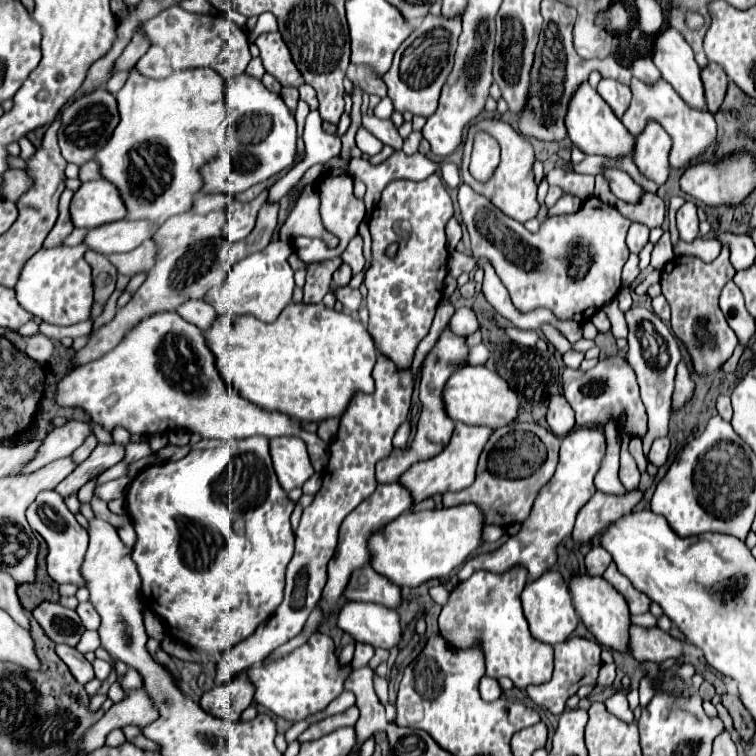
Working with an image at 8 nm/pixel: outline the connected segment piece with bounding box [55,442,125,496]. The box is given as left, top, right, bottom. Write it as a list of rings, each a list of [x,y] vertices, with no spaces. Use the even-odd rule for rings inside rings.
[[[111,442],[111,444],[97,444],[95,450],[89,454],[89,458],[85,462],[81,462],[63,482],[57,484],[57,492],[61,496],[71,496],[73,492],[77,492],[85,482],[89,482],[91,478],[99,476],[103,470],[107,470],[109,466],[121,462],[125,456],[125,446]]]

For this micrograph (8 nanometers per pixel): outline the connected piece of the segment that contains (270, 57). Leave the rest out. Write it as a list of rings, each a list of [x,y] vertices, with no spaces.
[[[279,32],[261,34],[255,40],[255,44],[261,50],[263,66],[271,76],[275,76],[283,86],[295,86],[297,88],[303,84],[303,76],[295,68],[291,54],[289,54],[289,48],[283,42]]]

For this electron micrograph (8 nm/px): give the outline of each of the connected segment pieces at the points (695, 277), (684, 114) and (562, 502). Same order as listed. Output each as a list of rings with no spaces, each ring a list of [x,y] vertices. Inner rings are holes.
[[[725,248],[711,264],[705,264],[699,258],[677,256],[669,264],[665,264],[661,272],[663,296],[671,306],[671,328],[675,336],[685,344],[693,368],[699,376],[717,372],[733,356],[733,350],[739,342],[719,308],[719,294],[733,276],[735,268],[729,264],[729,252]]]
[[[633,78],[631,92],[633,92],[633,100],[631,100],[629,110],[623,114],[621,122],[633,136],[637,136],[645,128],[645,120],[649,120],[649,118],[657,120],[667,130],[667,134],[673,138],[673,148],[669,154],[673,168],[691,166],[695,158],[703,156],[707,152],[707,148],[711,148],[717,142],[717,124],[715,124],[713,114],[689,108],[665,80],[649,86],[649,84],[643,84],[641,80]]]
[[[575,428],[569,432],[563,442],[561,442],[561,452],[559,452],[559,464],[555,476],[541,488],[541,494],[537,496],[537,502],[533,504],[533,510],[529,518],[523,522],[523,528],[519,534],[511,536],[497,552],[491,554],[479,554],[473,560],[465,562],[457,576],[462,582],[468,579],[474,572],[481,570],[491,570],[491,572],[505,572],[515,564],[523,564],[529,570],[529,582],[541,576],[545,570],[549,570],[555,560],[555,548],[557,544],[565,538],[571,536],[575,516],[589,502],[589,498],[597,492],[595,488],[595,474],[601,468],[601,462],[607,452],[607,438],[601,428]]]

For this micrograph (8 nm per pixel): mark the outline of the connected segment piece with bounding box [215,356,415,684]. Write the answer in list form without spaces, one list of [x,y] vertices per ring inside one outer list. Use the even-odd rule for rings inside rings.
[[[379,356],[373,368],[373,380],[375,392],[357,394],[357,398],[353,398],[353,406],[349,406],[349,410],[345,410],[345,414],[341,416],[337,438],[329,446],[329,464],[323,472],[323,486],[315,494],[313,502],[303,510],[301,524],[295,534],[295,554],[287,566],[283,602],[277,606],[275,614],[261,622],[261,626],[257,626],[257,630],[249,638],[223,654],[221,662],[217,664],[217,684],[231,682],[239,672],[259,664],[277,646],[295,638],[303,630],[311,610],[321,598],[327,580],[327,562],[335,554],[341,522],[375,492],[375,464],[393,450],[393,436],[397,428],[407,420],[411,406],[415,380],[409,370],[397,370],[393,368],[393,362],[389,362],[389,358]]]

